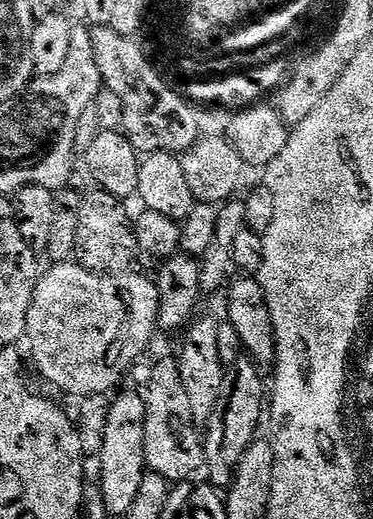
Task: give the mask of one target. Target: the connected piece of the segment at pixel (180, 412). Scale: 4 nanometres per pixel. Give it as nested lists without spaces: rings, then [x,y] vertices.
[[[177,356],[162,357],[150,369],[150,382],[144,388],[146,418],[144,419],[144,459],[149,472],[171,483],[189,481],[204,465],[204,441],[188,404],[188,391],[180,379]]]

